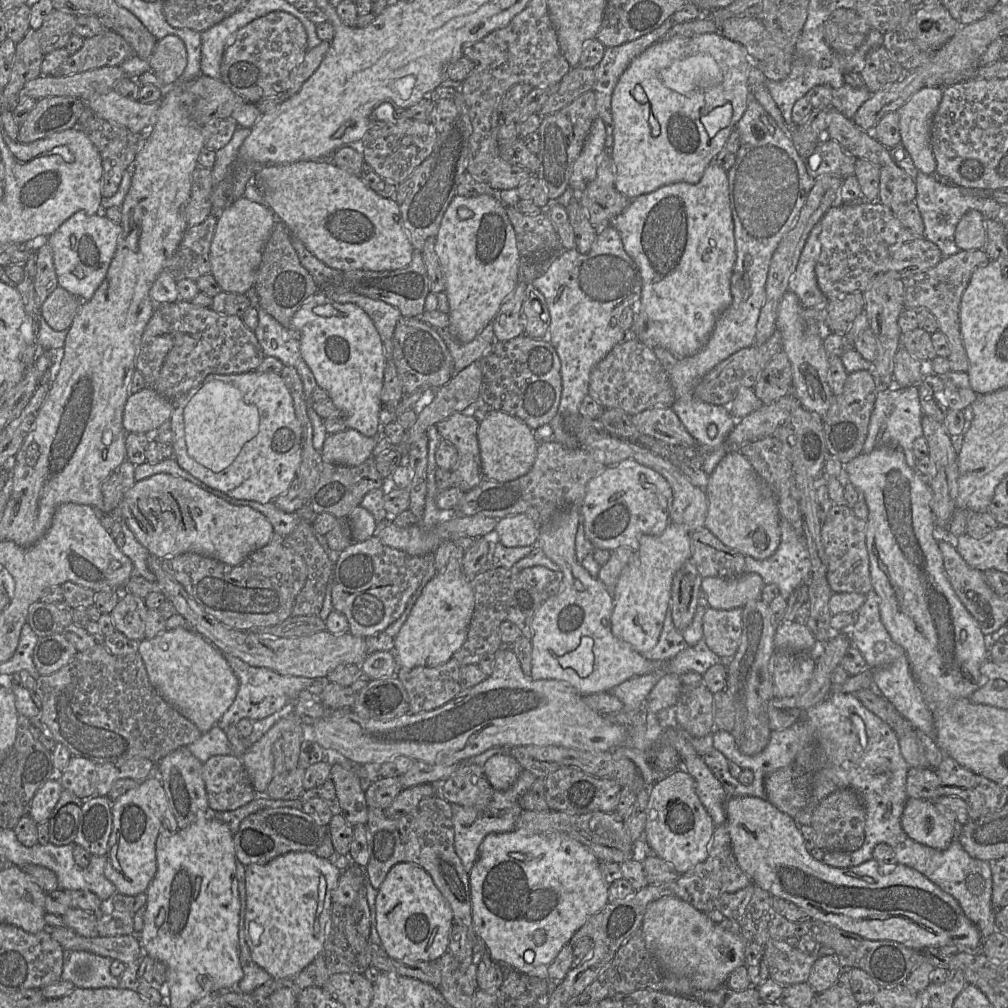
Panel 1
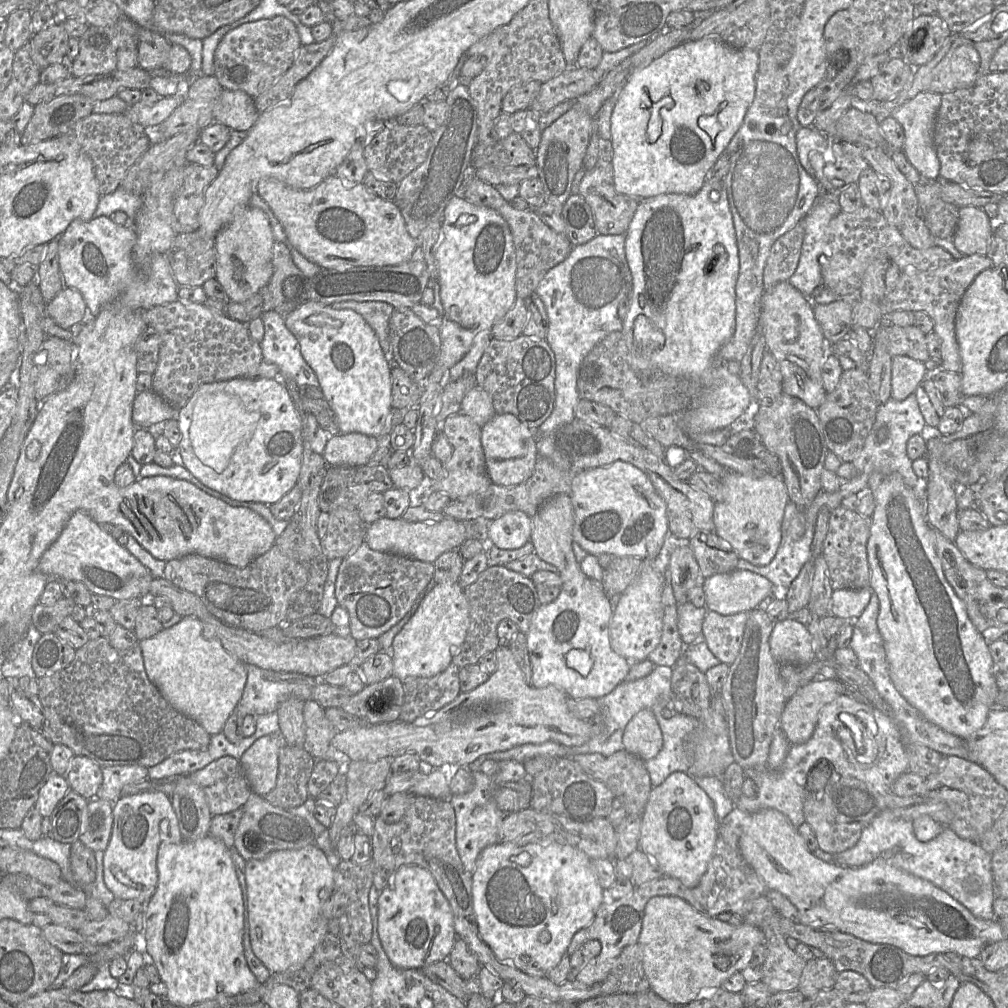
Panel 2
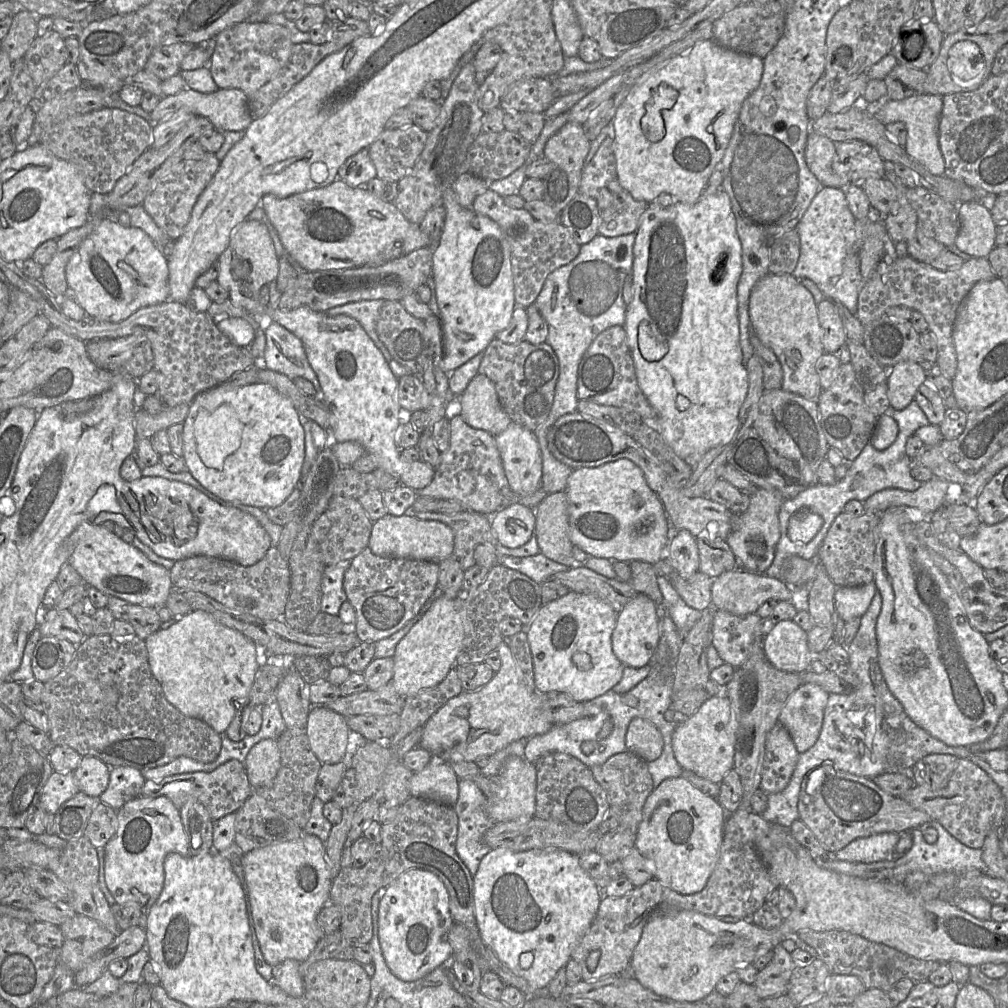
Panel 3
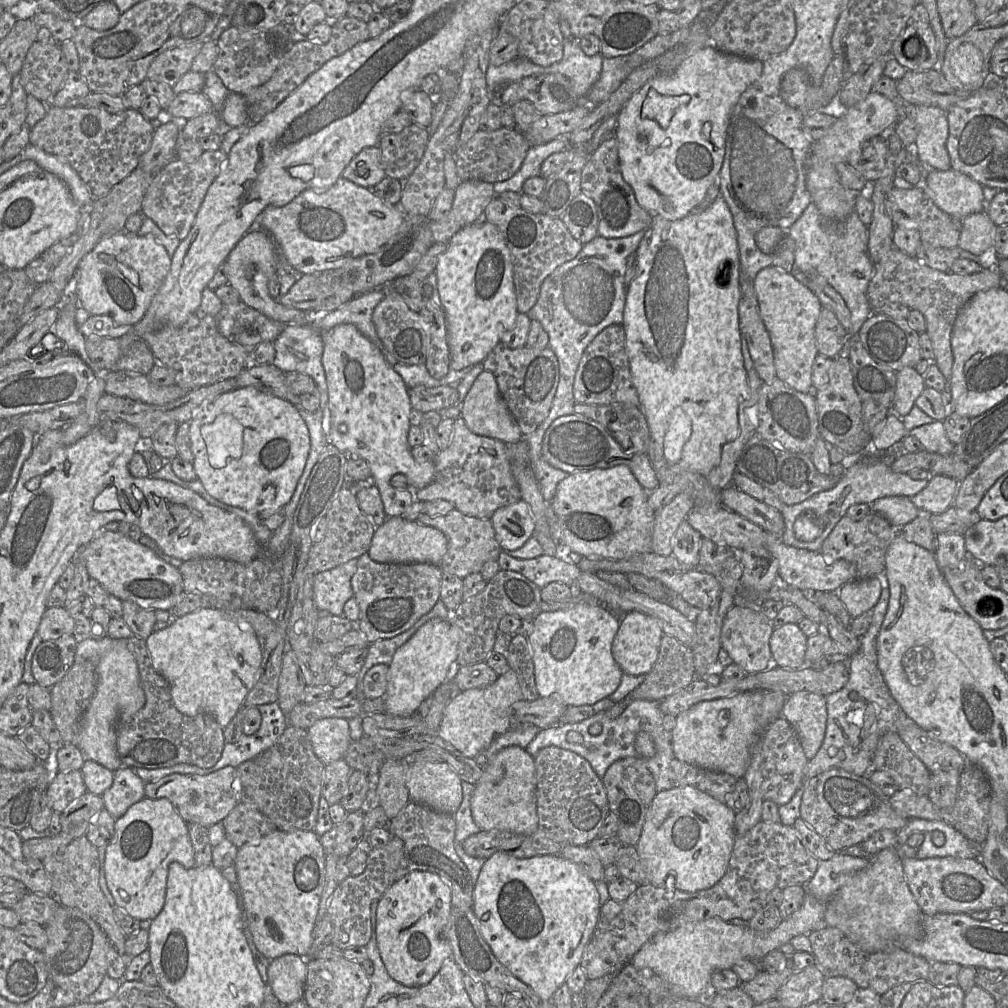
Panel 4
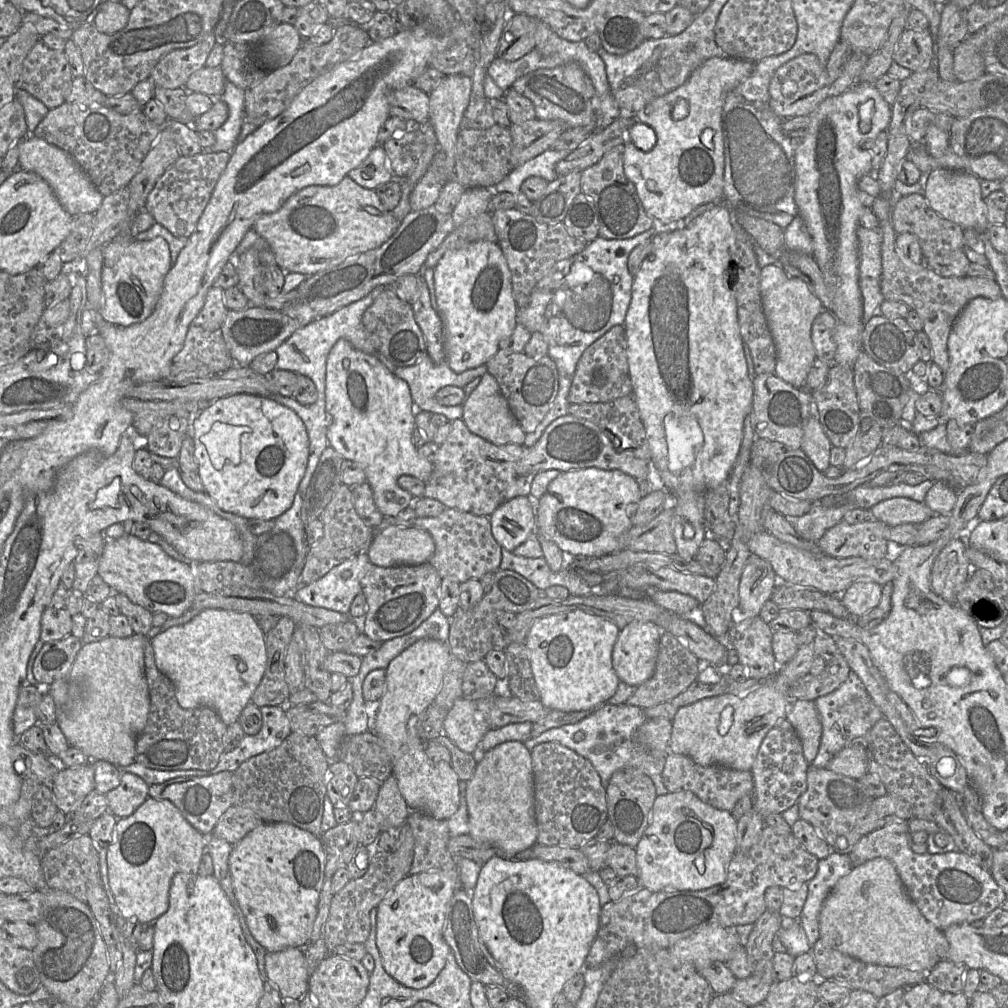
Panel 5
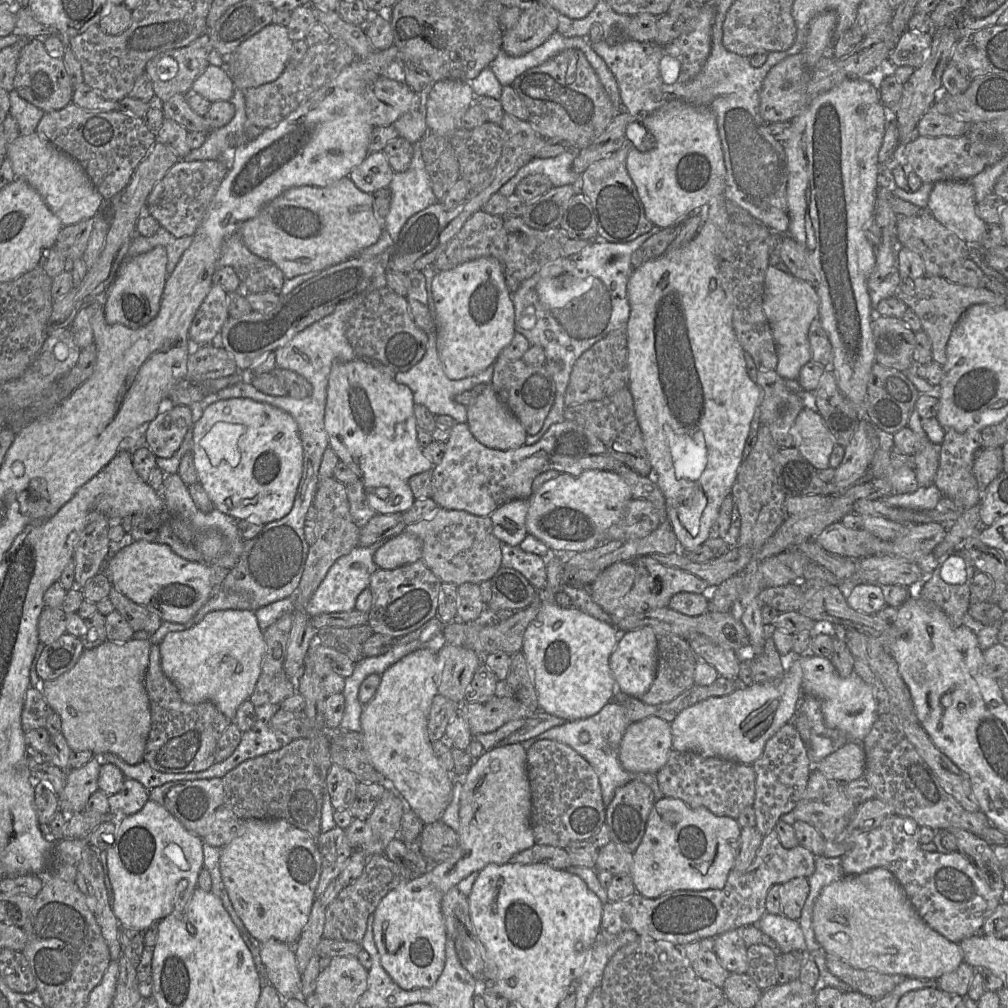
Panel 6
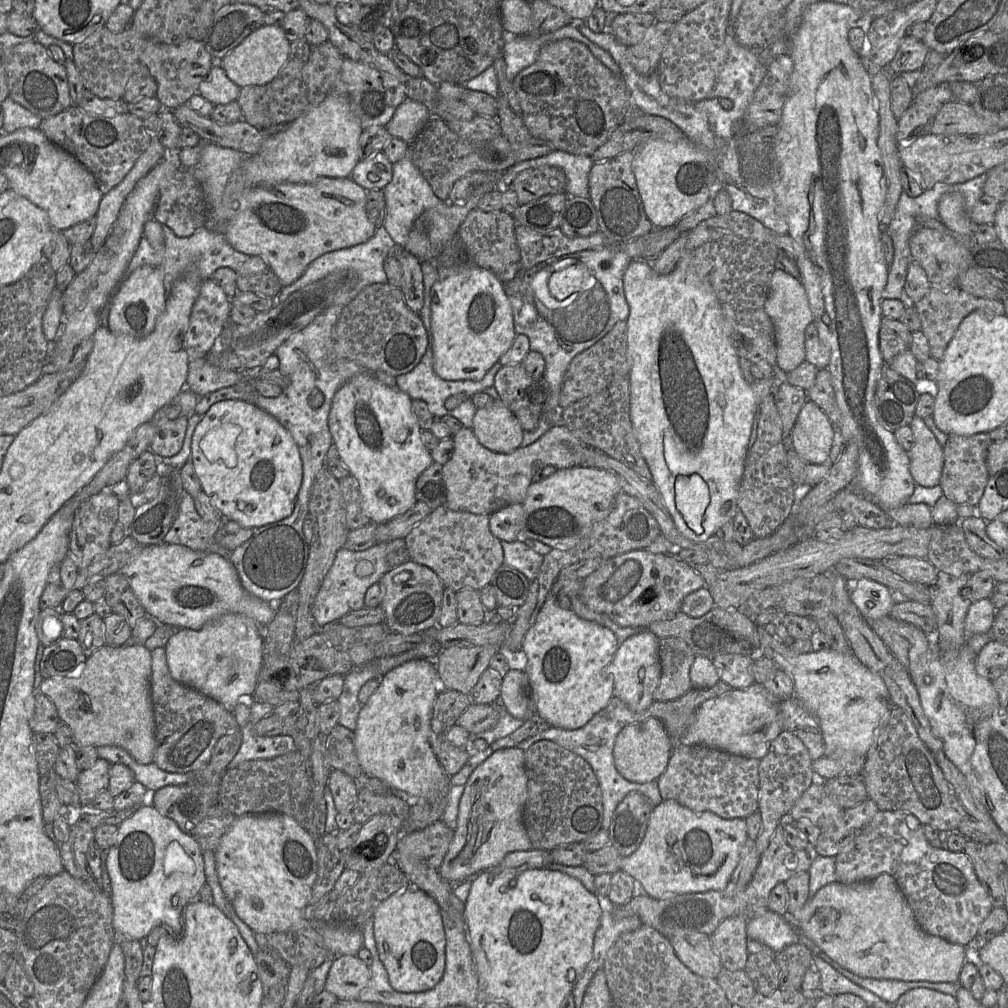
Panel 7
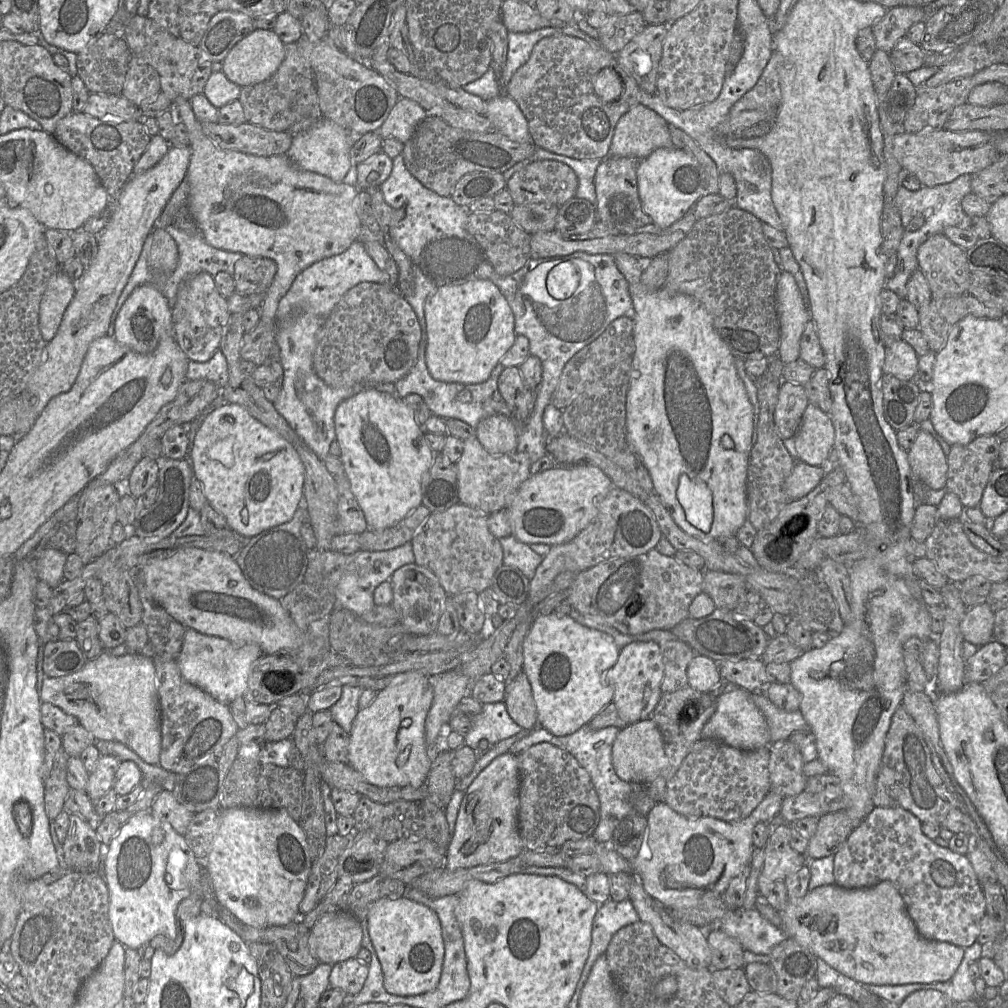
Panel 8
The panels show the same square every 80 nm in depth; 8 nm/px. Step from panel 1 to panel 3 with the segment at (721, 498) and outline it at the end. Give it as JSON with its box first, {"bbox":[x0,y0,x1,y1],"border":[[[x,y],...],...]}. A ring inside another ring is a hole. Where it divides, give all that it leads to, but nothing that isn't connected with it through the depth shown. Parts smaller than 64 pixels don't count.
{"bbox":[726,488,785,575],"border":[[[756,488],[750,496],[748,509],[733,515],[733,529],[726,539],[743,569],[764,575],[774,561],[780,540],[779,511],[785,498],[777,491]]]}

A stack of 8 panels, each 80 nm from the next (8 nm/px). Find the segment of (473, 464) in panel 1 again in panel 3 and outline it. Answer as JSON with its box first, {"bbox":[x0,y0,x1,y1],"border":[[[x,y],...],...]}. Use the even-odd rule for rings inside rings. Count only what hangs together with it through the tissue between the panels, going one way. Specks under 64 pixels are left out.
{"bbox":[415,415,520,515],"border":[[[461,415],[454,416],[449,423],[450,446],[441,453],[432,482],[421,490],[415,490],[417,497],[456,500],[464,510],[483,515],[495,515],[497,511],[517,503],[520,495],[509,487],[495,436],[469,426]]]}

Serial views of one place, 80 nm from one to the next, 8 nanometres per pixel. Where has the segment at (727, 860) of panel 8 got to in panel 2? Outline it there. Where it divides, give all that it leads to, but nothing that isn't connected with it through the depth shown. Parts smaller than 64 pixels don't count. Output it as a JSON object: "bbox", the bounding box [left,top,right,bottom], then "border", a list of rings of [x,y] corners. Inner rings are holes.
{"bbox":[639,772,719,888],"border":[[[673,772],[659,786],[652,788],[642,814],[639,850],[647,854],[663,876],[676,878],[688,888],[696,887],[705,874],[715,850],[719,822],[714,806],[694,778],[686,772]]]}

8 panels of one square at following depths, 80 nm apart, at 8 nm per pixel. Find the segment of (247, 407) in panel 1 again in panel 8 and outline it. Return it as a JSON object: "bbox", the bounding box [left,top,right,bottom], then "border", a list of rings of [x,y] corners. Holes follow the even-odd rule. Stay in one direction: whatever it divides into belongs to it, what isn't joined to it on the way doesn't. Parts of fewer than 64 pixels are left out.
{"bbox":[189,403,304,538],"border":[[[225,403],[206,416],[200,425],[193,444],[189,444],[189,460],[194,476],[202,483],[203,493],[208,503],[227,520],[229,527],[243,538],[252,538],[270,528],[288,522],[298,508],[304,492],[304,465],[294,447],[279,434],[254,418],[243,406],[235,403]]]}

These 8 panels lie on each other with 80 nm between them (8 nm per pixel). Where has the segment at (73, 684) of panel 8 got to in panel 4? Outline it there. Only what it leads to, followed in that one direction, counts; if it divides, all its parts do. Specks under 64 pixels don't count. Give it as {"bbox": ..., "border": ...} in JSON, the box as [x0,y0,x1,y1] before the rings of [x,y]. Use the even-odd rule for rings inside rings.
{"bbox":[74,636,145,772],"border":[[[109,636],[100,640],[80,639],[74,662],[89,660],[96,666],[97,682],[89,706],[80,718],[77,747],[86,760],[93,760],[112,772],[123,767],[116,748],[116,726],[120,716],[132,716],[145,704],[145,694],[140,686],[137,663],[127,648],[126,638]]]}

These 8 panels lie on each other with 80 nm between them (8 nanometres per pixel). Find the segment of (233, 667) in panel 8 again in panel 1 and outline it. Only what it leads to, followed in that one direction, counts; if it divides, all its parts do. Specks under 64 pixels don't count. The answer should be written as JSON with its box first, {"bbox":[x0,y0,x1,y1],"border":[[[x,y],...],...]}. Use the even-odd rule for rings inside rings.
{"bbox":[139,630,239,734],"border":[[[167,630],[139,643],[140,654],[151,685],[163,700],[193,722],[204,734],[217,725],[232,705],[239,682],[223,654],[194,630]]]}

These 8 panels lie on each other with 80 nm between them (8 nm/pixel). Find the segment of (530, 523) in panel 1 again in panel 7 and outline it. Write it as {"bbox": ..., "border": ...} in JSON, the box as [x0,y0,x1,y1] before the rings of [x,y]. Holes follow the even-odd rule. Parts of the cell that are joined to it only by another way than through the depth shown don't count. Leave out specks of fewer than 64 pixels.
{"bbox":[489,503,523,541],"border":[[[522,503],[510,504],[493,512],[489,515],[491,533],[500,541],[519,539],[523,512]]]}

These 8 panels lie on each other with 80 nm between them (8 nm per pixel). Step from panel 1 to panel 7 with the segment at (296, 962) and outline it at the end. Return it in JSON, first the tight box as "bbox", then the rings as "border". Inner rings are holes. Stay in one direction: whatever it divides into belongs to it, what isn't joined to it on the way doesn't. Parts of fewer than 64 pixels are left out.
{"bbox":[214,812,317,934],"border":[[[273,812],[236,817],[214,852],[221,888],[238,917],[255,934],[282,932],[307,917],[317,877],[317,848],[314,838],[293,818]]]}

